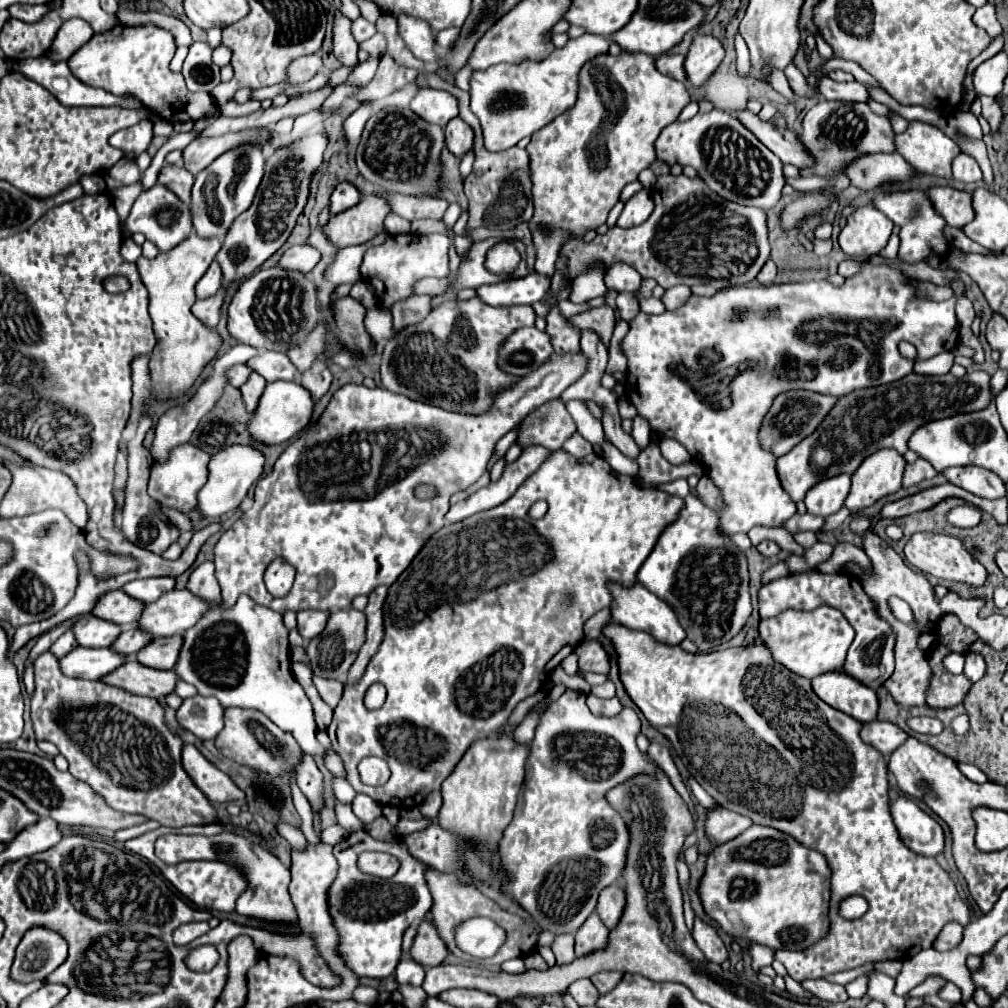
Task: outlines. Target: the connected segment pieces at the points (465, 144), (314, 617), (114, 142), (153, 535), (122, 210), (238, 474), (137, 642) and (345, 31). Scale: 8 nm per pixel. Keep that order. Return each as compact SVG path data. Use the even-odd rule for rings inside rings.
M459 116L449 120L449 124L445 126L445 142L447 142L447 148L455 156L461 158L473 146L473 130L471 130L471 126L465 124Z
M317 610L297 612L297 628L299 628L299 634L303 636L303 640L309 642L315 636L319 636L321 630L325 630L329 616L331 616L331 612L317 612Z
M143 120L143 122L135 124L135 126L127 128L127 130L115 132L109 138L109 144L113 148L123 150L123 154L133 160L137 154L141 154L149 146L151 138L153 138L153 122L151 120Z
M151 408L149 416L147 414L141 416L139 426L137 426L137 434L129 442L129 480L127 480L127 488L125 488L125 506L123 506L121 530L125 534L125 538L129 542L137 544L139 548L145 548L145 550L149 550L153 554L163 554L179 538L179 530L175 526L169 526L169 522L161 514L157 502L147 494L149 468L153 464L153 458L149 456L149 450L143 448L143 438L145 438L145 432L153 426L153 414L155 414L155 410Z
M137 182L137 184L131 184L127 188L115 188L115 190L109 190L109 196L113 198L113 206L119 214L119 220L125 222L127 216L129 216L129 210L135 202L135 198L143 192L143 184Z
M231 446L229 450L221 450L219 454L213 454L209 462L209 480L205 482L201 492L197 492L195 508L201 514L201 518L215 518L237 508L245 498L247 490L251 488L251 484L261 476L263 462L265 456L251 446Z
M131 628L131 630L123 630L121 636L113 642L111 648L117 648L117 652L125 652L125 656L133 656L133 654L139 652L139 648L143 648L149 640L151 640L149 634L141 632L139 628Z
M335 10L333 18L335 18L335 24L333 24L333 54L339 58L341 64L355 66L359 46L351 36L351 24L353 22L341 10Z

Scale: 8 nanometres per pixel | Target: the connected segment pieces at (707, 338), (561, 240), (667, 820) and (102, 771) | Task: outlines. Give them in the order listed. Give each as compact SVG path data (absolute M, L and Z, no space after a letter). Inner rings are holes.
M869 264L867 268L863 268L861 272L857 272L855 276L847 278L843 286L833 288L829 286L829 282L821 280L821 282L791 282L791 284L771 284L771 286L735 286L735 288L727 288L727 290L719 290L715 296L711 298L701 298L701 296L691 296L683 306L675 308L675 310L667 310L659 316L651 316L645 312L639 312L633 320L631 320L631 328L623 340L623 352L629 360L627 366L627 386L631 387L631 392L627 392L627 397L633 402L639 416L643 416L651 430L655 434L659 434L661 438L675 438L679 440L679 444L683 444L687 448L687 452L705 466L707 476L711 478L711 482L719 488L721 498L723 498L723 508L717 512L719 516L719 532L725 538L731 538L733 534L739 532L749 532L753 526L767 526L767 528L783 528L785 522L797 512L795 502L789 500L789 494L781 488L779 476L777 476L777 456L773 456L771 452L763 452L761 442L759 442L759 430L761 430L761 420L765 418L765 412L769 412L773 400L781 394L781 392L789 392L789 390L809 390L809 392L821 392L827 396L843 396L847 392L853 392L857 388L871 388L871 386L881 386L881 384L889 384L895 382L903 376L907 376L909 372L913 372L915 360L903 358L899 354L899 342L907 340L917 348L917 360L927 360L935 354L947 352L957 344L959 338L959 324L955 318L955 298L947 300L947 302L933 302L933 300L923 300L917 296L909 294L909 286L905 284L905 274L895 268L895 266L887 266L887 264ZM713 350L721 356L721 358L713 358ZM729 368L737 368L737 374L729 376L727 370Z
M625 52L619 56L601 54L589 60L579 74L577 104L569 108L569 112L563 112L563 116L557 116L553 124L547 124L531 136L527 152L531 156L535 212L529 220L529 230L537 254L537 272L551 276L555 272L555 260L567 240L605 224L609 210L619 202L621 190L629 182L635 182L639 172L649 168L655 160L653 142L661 134L661 128L675 122L679 112L691 102L685 84L657 72L653 60L655 58L647 54L629 56Z
M661 774L657 778L637 776L633 780L627 780L625 784L613 788L607 800L625 818L631 830L629 858L623 874L627 882L627 906L617 928L613 928L609 934L609 946L605 950L577 958L571 964L553 966L545 972L527 970L525 974L507 974L507 972L495 974L483 968L471 968L459 964L433 966L427 968L421 986L429 996L437 996L451 988L473 988L473 990L497 994L499 1000L515 998L521 994L544 1000L547 996L546 1003L551 1004L553 992L561 992L575 980L591 978L593 974L603 970L641 974L655 982L681 982L687 986L695 986L695 982L701 980L701 974L705 972L705 958L687 932L683 920L683 896L675 868L679 848L683 846L685 836L693 832L691 814L683 798L675 792L669 778ZM659 916L663 916L663 932L659 928Z
M43 652L37 660L35 660L35 692L31 694L31 722L33 722L33 730L35 730L35 738L37 740L47 740L53 742L59 752L67 758L69 762L69 772L77 778L87 782L97 794L101 794L107 804L115 810L121 812L137 812L137 814L145 814L151 820L157 820L163 826L189 826L189 824L211 824L215 822L215 810L211 806L211 802L205 798L205 794L191 782L191 778L187 776L187 772L181 766L181 738L177 738L175 734L171 734L165 726L165 718L163 718L163 706L161 702L157 702L155 698L145 698L145 696L133 696L129 692L123 692L121 688L111 688L103 682L91 682L91 680L75 680L75 678L67 678L61 674L59 670L59 662L51 652Z

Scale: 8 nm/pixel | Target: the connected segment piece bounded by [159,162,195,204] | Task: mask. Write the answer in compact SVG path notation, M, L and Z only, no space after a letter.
M165 164L163 170L159 172L159 184L167 186L171 192L177 194L179 200L189 204L191 200L191 188L193 188L193 174L189 174L183 164Z

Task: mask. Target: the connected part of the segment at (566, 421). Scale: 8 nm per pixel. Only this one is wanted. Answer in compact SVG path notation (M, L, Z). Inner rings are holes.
M559 400L543 404L519 426L519 442L525 446L541 444L549 450L559 450L561 444L575 432L573 418Z

